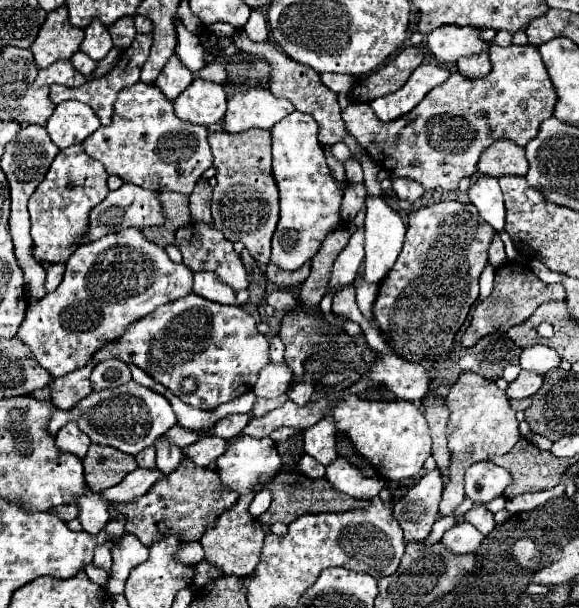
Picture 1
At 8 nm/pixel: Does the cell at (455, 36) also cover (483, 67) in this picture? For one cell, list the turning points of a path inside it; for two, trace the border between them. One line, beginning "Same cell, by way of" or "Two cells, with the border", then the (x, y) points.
Two cells, with the border (455, 67), (457, 61), (460, 60), (461, 57), (470, 57), (486, 52), (489, 53)

